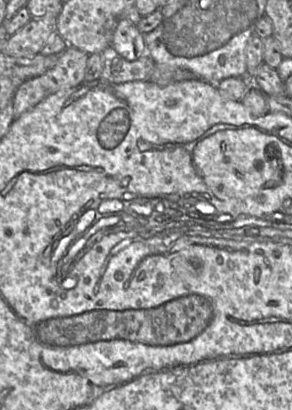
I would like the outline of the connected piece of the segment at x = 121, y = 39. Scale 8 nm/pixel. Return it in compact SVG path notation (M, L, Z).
M122 16L115 29L111 47L127 61L136 61L148 55L144 34Z

